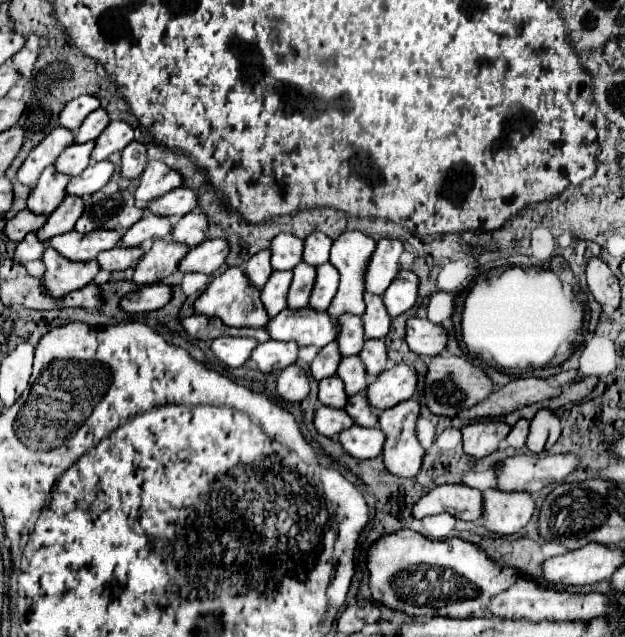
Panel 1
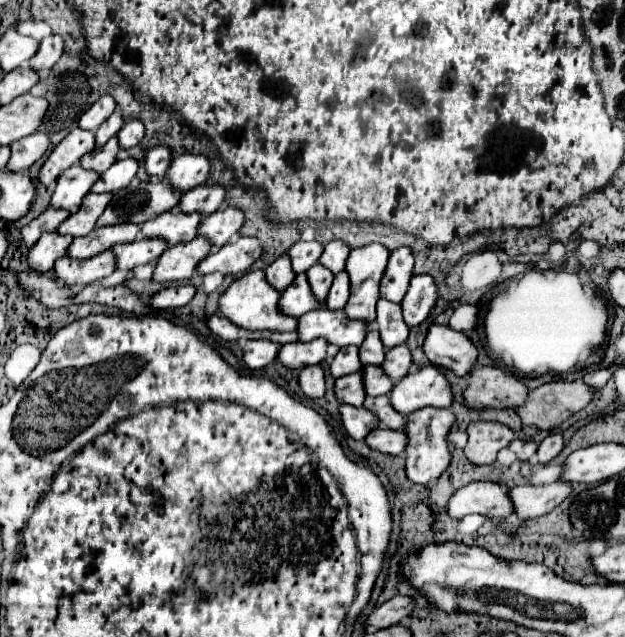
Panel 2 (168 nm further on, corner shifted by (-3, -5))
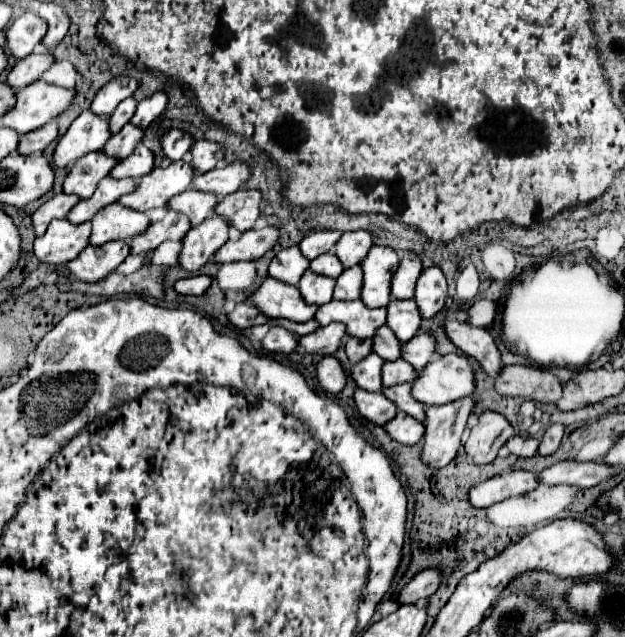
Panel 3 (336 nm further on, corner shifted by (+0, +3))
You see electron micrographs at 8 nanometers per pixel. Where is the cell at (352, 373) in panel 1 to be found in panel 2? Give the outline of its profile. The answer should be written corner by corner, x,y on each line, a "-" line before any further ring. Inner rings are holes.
363,365
363,385
367,395
387,395
393,387
393,383
389,383
389,379
385,377
383,369
373,365

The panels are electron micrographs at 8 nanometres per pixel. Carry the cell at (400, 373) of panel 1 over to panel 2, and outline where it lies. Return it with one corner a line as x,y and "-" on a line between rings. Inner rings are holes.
429,365
399,379
389,393
389,401
397,413
407,417
409,413
423,407
449,407
451,389
443,373

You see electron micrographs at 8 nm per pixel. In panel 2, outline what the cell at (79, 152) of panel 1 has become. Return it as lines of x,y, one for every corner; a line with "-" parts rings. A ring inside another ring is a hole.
113,137
103,147
97,147
97,149
93,149
93,153
87,153
85,157
81,157
79,165
83,169
95,171
95,173
103,173
105,169
109,169
111,163
115,163
117,151
119,151
119,145
117,145
117,139

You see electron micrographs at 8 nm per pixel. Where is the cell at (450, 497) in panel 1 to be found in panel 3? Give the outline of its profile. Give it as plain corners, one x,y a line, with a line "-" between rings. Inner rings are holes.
510,471
478,483
470,489
470,503
474,507
490,507
508,497
528,493
538,487
538,473
534,471

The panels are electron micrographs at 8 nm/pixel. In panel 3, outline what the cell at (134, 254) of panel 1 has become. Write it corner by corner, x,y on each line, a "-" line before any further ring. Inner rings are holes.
168,211
164,215
162,221
152,223
142,235
132,237
130,239
130,247
132,253
146,253
146,251
154,251
162,241
166,239
174,239
180,241
184,239
184,235
190,231
190,219
182,213
176,211

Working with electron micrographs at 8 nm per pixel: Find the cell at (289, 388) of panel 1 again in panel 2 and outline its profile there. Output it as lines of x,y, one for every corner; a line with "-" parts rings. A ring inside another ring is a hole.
319,365
303,367
299,373
299,387
309,399
319,399
325,395
325,377

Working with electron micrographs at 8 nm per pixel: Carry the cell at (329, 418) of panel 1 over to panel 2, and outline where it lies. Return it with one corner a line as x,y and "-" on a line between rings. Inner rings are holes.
341,405
339,413
341,413
343,429
353,439
365,439
365,433
369,433
377,427
377,417
373,417
373,413
369,413
363,407
353,409
351,405

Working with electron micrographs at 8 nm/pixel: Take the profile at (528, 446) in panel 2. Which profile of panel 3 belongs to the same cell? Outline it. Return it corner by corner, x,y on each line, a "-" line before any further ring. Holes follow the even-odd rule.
514,435
514,437
506,443
506,447
510,449
512,455
518,455
518,457
534,457
536,451
538,451
538,439

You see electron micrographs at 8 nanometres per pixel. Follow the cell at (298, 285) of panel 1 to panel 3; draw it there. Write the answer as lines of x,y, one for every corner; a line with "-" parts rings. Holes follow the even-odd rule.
326,253
326,255
320,255
316,257
312,263
310,263
310,269
314,273
322,273
326,277
340,277
340,273
344,271
344,265
340,263
340,259
334,255
334,253

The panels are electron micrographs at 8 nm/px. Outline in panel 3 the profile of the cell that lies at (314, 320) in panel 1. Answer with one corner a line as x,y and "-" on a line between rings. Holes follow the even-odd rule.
360,299
330,301
318,309
316,321
320,321
320,325
328,325
332,321
344,323
348,329
348,335
366,339
366,337
374,337
376,329
386,323
386,307
370,309

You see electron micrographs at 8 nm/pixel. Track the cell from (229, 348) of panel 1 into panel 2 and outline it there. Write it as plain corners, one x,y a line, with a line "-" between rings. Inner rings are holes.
265,339
247,341
245,347
243,347
243,363
249,369
261,369
261,367
269,365
277,357
279,349
281,347
275,345
273,341
265,341

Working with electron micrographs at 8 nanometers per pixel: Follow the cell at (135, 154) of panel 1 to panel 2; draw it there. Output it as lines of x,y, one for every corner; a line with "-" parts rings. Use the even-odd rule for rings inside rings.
151,147
145,151
145,159
143,159
143,165
145,165
145,171
147,175
159,175
163,179
165,175
165,169
169,167
169,161
171,161
171,153
169,153
169,147

